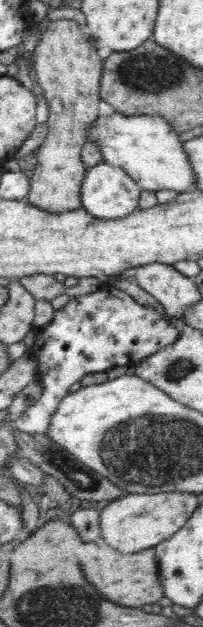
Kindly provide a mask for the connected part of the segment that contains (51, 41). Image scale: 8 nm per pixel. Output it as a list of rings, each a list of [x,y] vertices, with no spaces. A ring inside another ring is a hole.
[[[72,19],[49,22],[34,55],[35,75],[49,114],[45,123],[46,137],[38,141],[37,165],[25,201],[51,214],[59,214],[82,206],[80,192],[86,169],[80,153],[87,141],[88,129],[104,110],[100,97],[103,60],[87,32]]]

